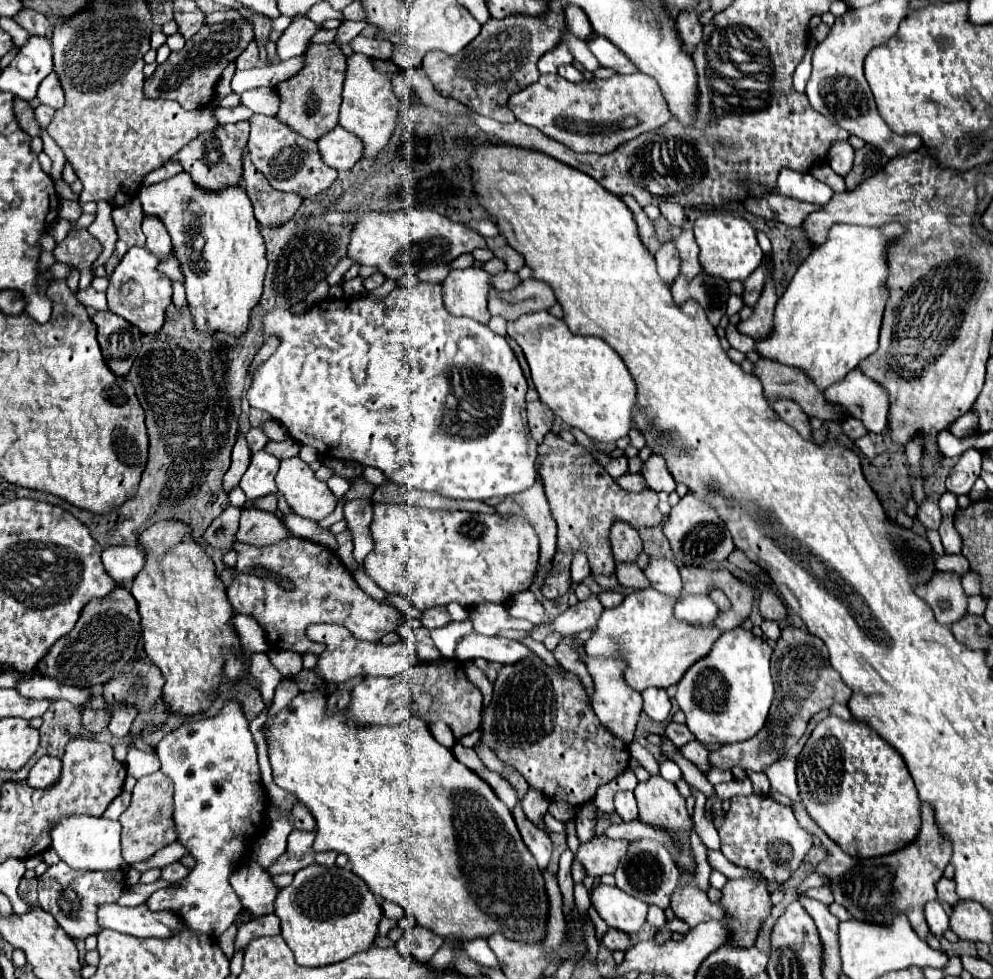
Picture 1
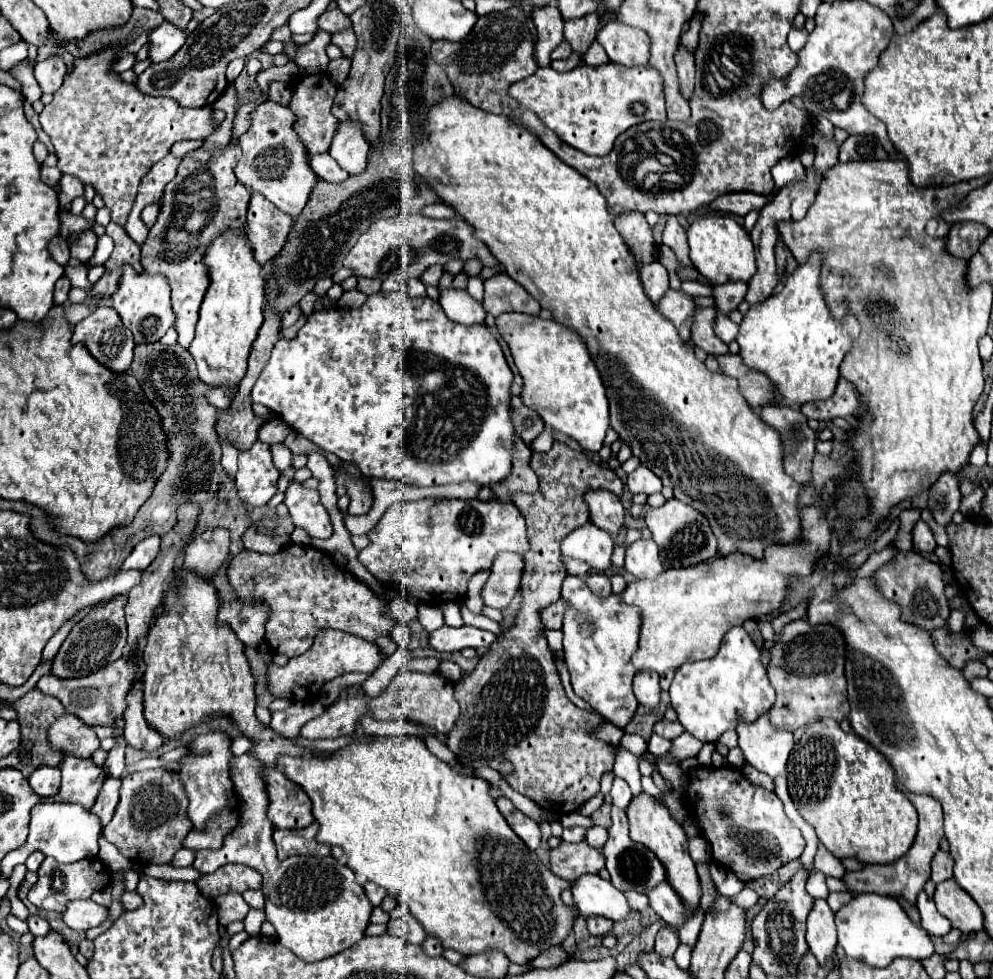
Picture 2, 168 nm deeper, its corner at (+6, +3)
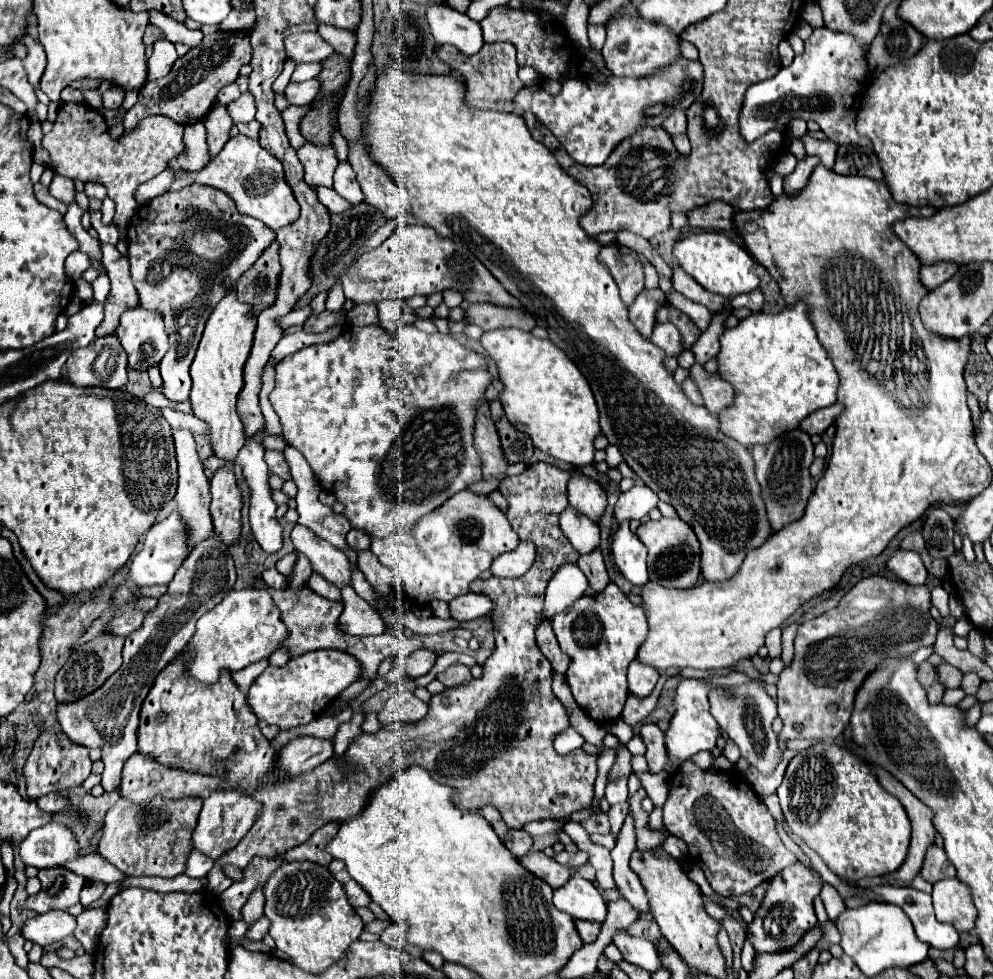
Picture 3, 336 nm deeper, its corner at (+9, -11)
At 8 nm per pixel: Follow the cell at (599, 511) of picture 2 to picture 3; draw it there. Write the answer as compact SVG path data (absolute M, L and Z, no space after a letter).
M573 468L569 484L567 484L567 494L569 494L571 506L575 510L585 514L593 522L599 522L603 518L603 512L607 506L607 496L605 496L603 488L597 484L597 480L583 474L581 468Z

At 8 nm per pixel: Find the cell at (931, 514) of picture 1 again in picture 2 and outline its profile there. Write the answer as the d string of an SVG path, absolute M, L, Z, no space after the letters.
M920 518L912 530L912 536L914 536L914 550L916 552L932 552L936 548L936 542L934 542L934 536L932 536L932 530L930 526Z

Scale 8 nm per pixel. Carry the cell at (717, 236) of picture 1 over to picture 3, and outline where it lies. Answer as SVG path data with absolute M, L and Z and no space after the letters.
M697 232L683 240L677 240L673 256L679 266L705 290L721 294L729 300L737 294L753 292L759 286L759 276L755 274L755 260L745 252L745 248L741 248L721 232Z

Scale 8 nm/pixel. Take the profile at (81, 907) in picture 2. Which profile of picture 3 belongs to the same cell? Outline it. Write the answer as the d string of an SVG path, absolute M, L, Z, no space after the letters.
M63 910L37 914L29 920L25 920L25 924L21 926L23 938L33 944L39 944L43 948L73 934L73 930L75 930L75 918Z

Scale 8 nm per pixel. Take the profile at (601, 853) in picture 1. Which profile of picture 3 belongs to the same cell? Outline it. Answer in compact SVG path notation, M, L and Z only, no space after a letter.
M529 852L521 858L517 858L525 870L535 874L537 878L545 880L551 888L559 888L567 882L571 876L571 870L567 866L557 864L553 858L547 858L543 852Z

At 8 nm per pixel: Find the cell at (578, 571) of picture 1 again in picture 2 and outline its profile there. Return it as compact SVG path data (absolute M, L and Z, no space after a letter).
M594 524L574 530L562 542L562 556L582 560L600 572L612 568L612 550L612 538L604 530L598 530Z

